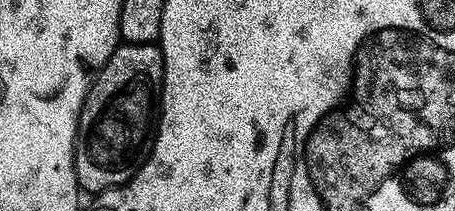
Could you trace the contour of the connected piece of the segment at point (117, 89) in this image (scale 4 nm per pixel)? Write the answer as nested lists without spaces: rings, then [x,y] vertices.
[[[122,42],[111,53],[111,57],[101,70],[97,72],[93,83],[89,86],[89,92],[85,98],[85,103],[81,106],[81,119],[77,123],[77,142],[73,153],[73,164],[77,170],[77,185],[82,192],[98,191],[104,193],[112,187],[121,187],[131,179],[133,175],[145,163],[146,157],[153,152],[153,140],[157,137],[157,121],[159,118],[159,104],[161,102],[161,86],[165,83],[165,59],[161,56],[161,48],[157,43],[127,43]]]

